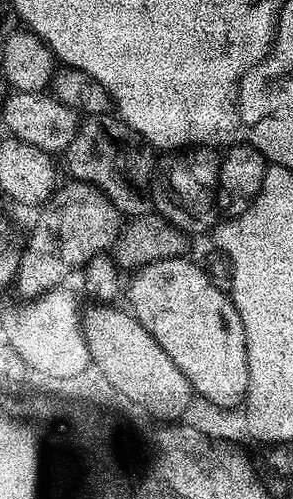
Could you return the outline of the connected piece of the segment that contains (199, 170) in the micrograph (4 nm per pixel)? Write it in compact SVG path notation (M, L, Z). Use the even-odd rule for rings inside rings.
M191 147L186 151L171 151L160 157L163 158L156 169L154 166L149 181L149 197L154 212L169 219L169 223L188 235L203 233L207 228L208 232L217 221L215 193L219 189L219 157L216 150L211 147Z

